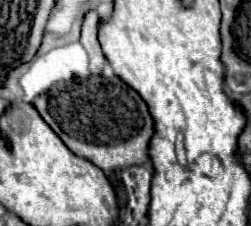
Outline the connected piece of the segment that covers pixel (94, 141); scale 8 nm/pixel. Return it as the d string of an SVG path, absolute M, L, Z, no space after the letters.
M116 74L62 82L52 94L42 94L32 104L74 154L90 160L106 175L134 164L150 164L148 146L156 132L152 114L142 96Z

